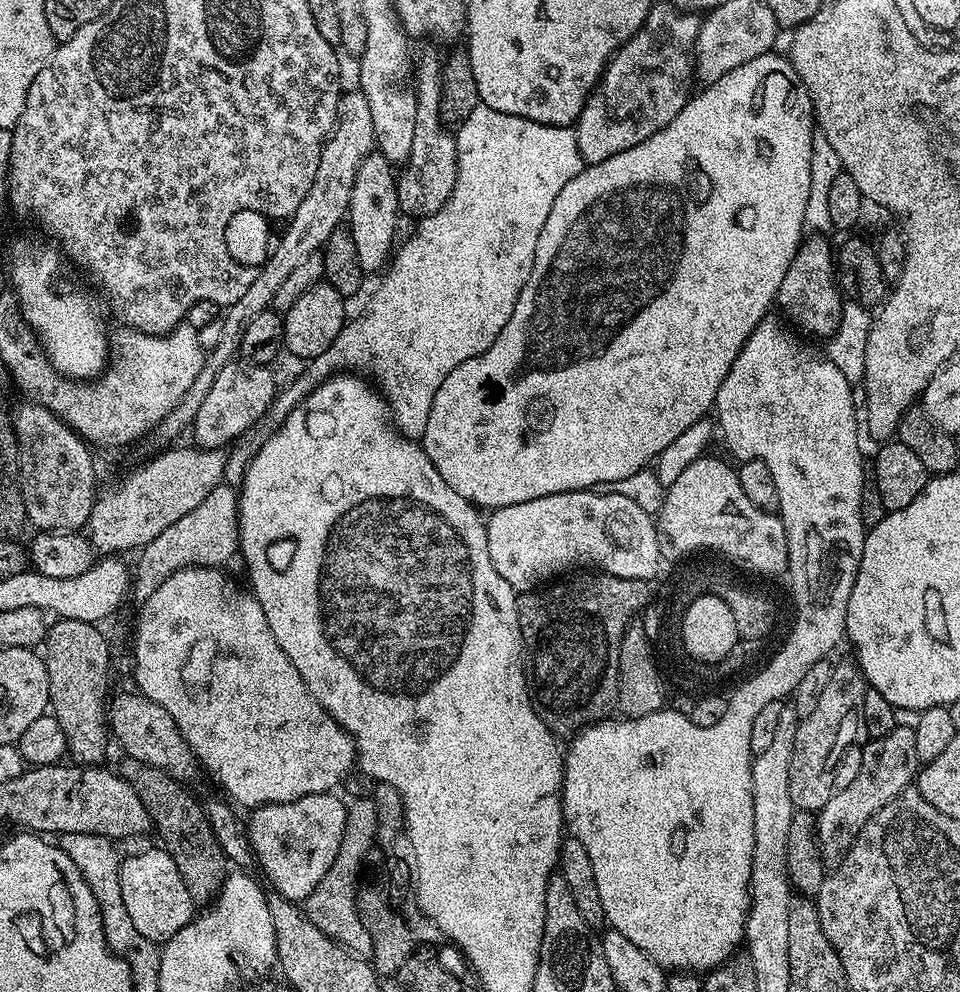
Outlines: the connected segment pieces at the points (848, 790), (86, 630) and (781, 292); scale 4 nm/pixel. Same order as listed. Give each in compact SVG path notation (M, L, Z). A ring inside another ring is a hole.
M898 726L893 732L883 736L881 740L868 742L864 748L864 768L857 770L856 777L841 792L833 791L830 802L826 802L826 806L822 806L816 816L816 840L820 844L820 855L824 857L825 865L839 864L840 859L850 850L856 836L866 826L866 822L870 822L870 818L874 814L878 814L878 810L882 810L882 806L889 804L896 795L904 791L906 782L915 781L917 775L918 761L914 746L914 727Z
M57 619L56 625L49 627L42 645L42 655L46 674L48 675L48 702L51 715L62 726L64 736L68 740L67 755L77 764L100 766L105 763L104 755L110 744L110 729L106 723L106 701L109 699L108 671L112 668L112 652L108 649L108 640L95 624L78 622L77 620Z
M816 234L813 240L808 239L801 243L800 248L796 251L796 256L790 262L790 270L786 270L786 278L782 278L782 286L776 291L775 303L780 304L780 308L793 320L791 323L797 329L805 328L808 332L814 332L822 338L828 338L837 331L837 325L841 318L842 309L842 292L838 287L838 268L834 263L834 248L831 248L826 241L823 240L823 235Z

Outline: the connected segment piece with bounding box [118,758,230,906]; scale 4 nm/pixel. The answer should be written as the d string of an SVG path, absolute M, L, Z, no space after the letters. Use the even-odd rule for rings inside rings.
M131 758L121 761L118 774L127 784L132 785L138 798L142 798L142 806L146 806L149 821L160 831L164 839L163 847L174 858L174 866L178 866L178 874L182 874L182 882L186 882L186 890L190 890L193 901L204 906L215 900L223 889L224 880L230 875L230 861L218 844L205 805L199 804L184 789L187 787L166 774L166 770L158 770L158 766Z

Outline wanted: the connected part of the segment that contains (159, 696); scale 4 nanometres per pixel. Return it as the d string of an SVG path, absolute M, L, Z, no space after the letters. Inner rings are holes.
M183 568L166 578L145 604L139 605L140 617L136 620L136 637L132 640L132 676L136 679L135 687L140 695L150 702L162 706L166 714L174 718L182 738L192 749L192 755L201 765L204 764L220 779L225 790L233 796L237 805L245 804L248 810L261 808L264 804L285 804L294 802L303 796L313 796L319 792L331 793L332 788L356 764L356 745L339 722L325 710L310 694L306 682L302 682L302 674L294 666L290 658L278 646L274 634L270 630L270 622L266 622L266 614L262 614L262 606L256 601L251 591L239 588L232 580L223 576L220 568Z

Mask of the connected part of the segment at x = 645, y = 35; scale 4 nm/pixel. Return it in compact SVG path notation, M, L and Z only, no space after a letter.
M671 2L653 3L640 29L609 60L575 122L576 145L585 165L606 162L606 158L614 158L614 154L622 154L622 150L646 142L646 138L674 122L682 106L686 106L690 99L688 87L694 84L694 49L701 23L701 17L695 11L681 11Z

